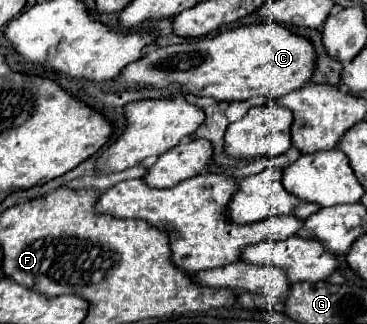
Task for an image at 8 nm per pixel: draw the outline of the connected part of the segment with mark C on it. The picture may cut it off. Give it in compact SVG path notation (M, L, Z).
M256 22L256 24L242 24L238 28L230 28L216 36L206 36L174 46L164 46L164 48L152 48L140 60L128 64L118 76L118 82L124 88L132 88L134 84L142 84L142 86L152 84L156 88L162 88L172 82L178 82L178 86L182 86L184 92L194 90L194 96L210 96L218 102L250 100L254 96L276 100L286 92L294 92L306 86L314 70L316 70L316 50L308 38L294 34L290 28L284 28L278 22Z

